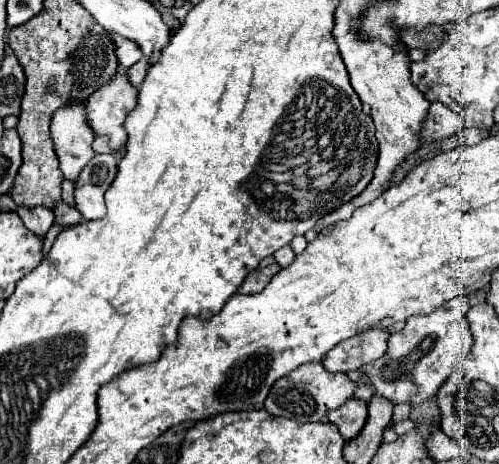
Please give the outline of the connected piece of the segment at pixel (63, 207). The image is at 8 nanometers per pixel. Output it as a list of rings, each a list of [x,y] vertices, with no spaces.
[[[60,201],[60,203],[56,205],[54,215],[56,215],[54,225],[62,227],[62,229],[68,229],[70,225],[76,225],[76,223],[80,223],[80,221],[82,221],[82,215],[80,215],[80,213],[78,213],[74,207],[66,205],[64,201]]]

